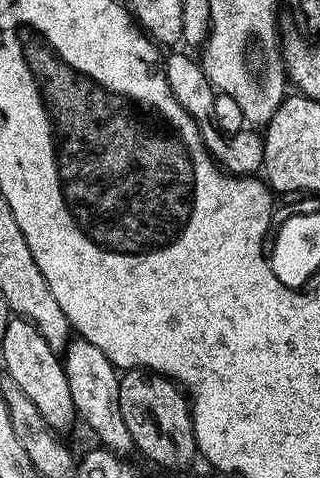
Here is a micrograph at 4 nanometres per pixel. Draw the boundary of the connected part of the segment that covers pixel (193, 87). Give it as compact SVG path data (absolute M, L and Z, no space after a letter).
M169 55L165 59L165 64L163 63L163 70L171 93L181 104L181 108L197 122L201 141L214 160L231 175L256 176L265 166L264 138L253 129L245 129L249 131L241 131L238 135L231 136L230 139L221 135L220 129L213 124L213 114L217 111L218 96L212 85L205 80L205 75L194 60L192 63L185 55Z

